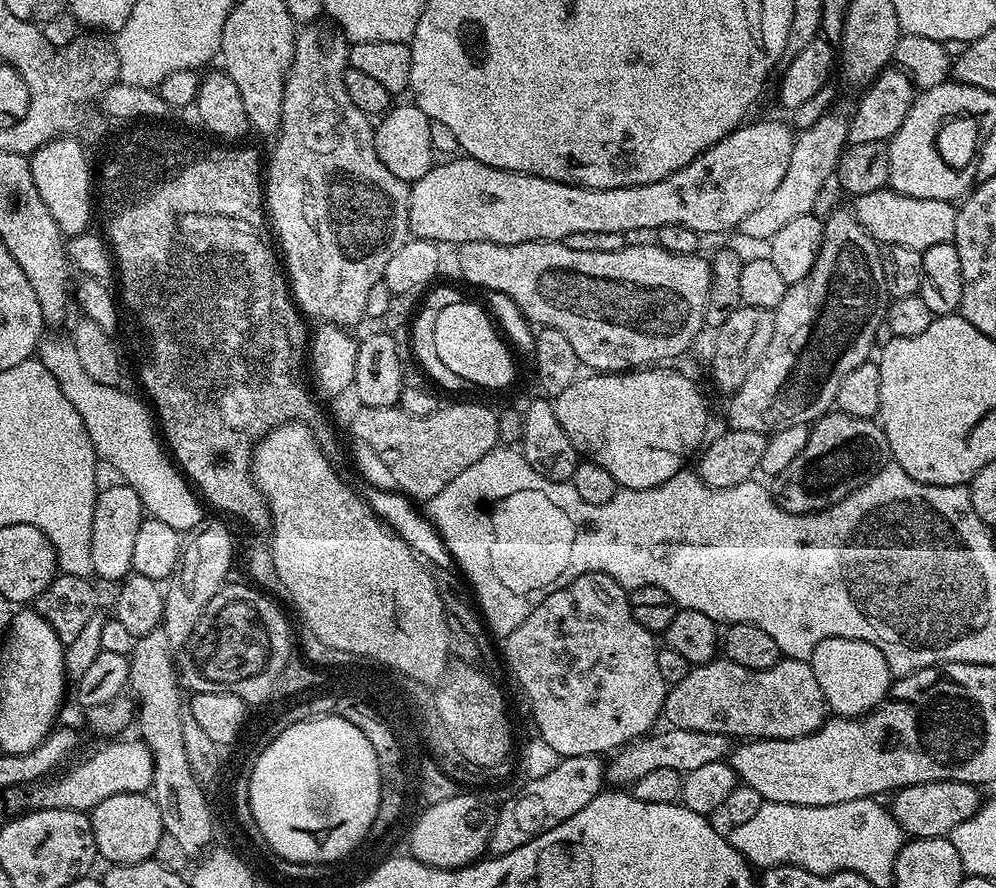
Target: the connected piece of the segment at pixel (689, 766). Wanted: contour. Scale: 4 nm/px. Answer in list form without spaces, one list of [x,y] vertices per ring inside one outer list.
[[[671,726],[665,729],[665,732],[657,731],[655,734],[642,736],[639,740],[633,740],[632,743],[619,749],[607,761],[607,783],[612,786],[630,786],[638,782],[638,778],[643,778],[654,770],[678,770],[682,774],[690,770],[698,770],[709,762],[725,759],[734,747],[729,737],[717,732],[695,732]]]

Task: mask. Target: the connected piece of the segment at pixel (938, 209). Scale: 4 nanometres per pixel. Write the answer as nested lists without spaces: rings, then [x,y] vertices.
[[[886,187],[874,194],[855,197],[856,220],[881,245],[910,246],[923,253],[925,248],[946,244],[956,239],[956,209],[951,200],[910,198]]]

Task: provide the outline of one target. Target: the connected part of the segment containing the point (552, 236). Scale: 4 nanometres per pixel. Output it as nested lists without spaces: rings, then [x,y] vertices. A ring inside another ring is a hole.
[[[756,120],[745,122],[726,138],[710,146],[698,158],[694,158],[673,176],[662,178],[646,186],[626,186],[625,188],[579,188],[576,184],[563,184],[557,180],[547,180],[531,176],[525,172],[498,170],[467,158],[448,158],[433,163],[431,170],[418,178],[409,187],[410,218],[409,233],[417,240],[431,240],[437,245],[459,246],[466,242],[494,242],[495,244],[521,244],[531,240],[563,242],[570,234],[590,234],[591,232],[644,232],[660,228],[663,224],[681,224],[699,234],[705,232],[728,232],[739,229],[742,218],[758,206],[774,190],[790,166],[790,150],[794,132],[780,120]]]

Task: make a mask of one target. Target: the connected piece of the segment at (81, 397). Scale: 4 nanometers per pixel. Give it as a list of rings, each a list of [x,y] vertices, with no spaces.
[[[45,335],[38,345],[38,358],[42,366],[54,374],[70,406],[78,410],[97,457],[120,472],[119,479],[136,491],[145,513],[153,520],[166,522],[166,526],[174,526],[174,530],[181,534],[197,528],[202,519],[201,501],[193,485],[170,459],[149,405],[143,399],[135,400],[130,393],[123,392],[123,387],[94,382],[94,378],[82,370],[78,350],[74,350],[74,342],[67,335]]]

